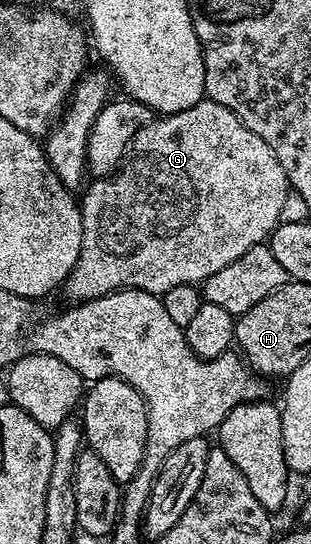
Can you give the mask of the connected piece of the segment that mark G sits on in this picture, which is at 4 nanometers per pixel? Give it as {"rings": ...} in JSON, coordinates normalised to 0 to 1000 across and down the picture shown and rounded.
{"rings":[[[653,184],[633,188],[611,202],[498,215],[463,235],[450,235],[389,307],[341,327],[302,327],[273,349],[277,358],[260,358],[257,364],[264,381],[257,471],[206,520],[206,535],[212,533],[215,544],[228,548],[222,553],[238,559],[318,548],[367,533],[460,533],[479,540],[518,544],[579,522],[621,526],[659,518],[669,507],[707,500],[707,493],[785,471],[797,456],[852,447],[865,439],[881,428],[884,415],[897,414],[900,382],[910,381],[926,336],[900,294],[887,294],[887,279],[875,279],[875,272],[862,272],[862,265],[849,265],[849,257],[836,257],[836,250],[823,250],[810,235],[788,232],[733,199]]]}

